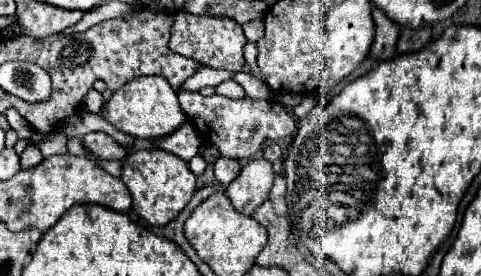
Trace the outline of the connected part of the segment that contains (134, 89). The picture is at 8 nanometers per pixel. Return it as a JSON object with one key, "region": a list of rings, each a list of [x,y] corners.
{"region":[[[139,77],[131,83],[125,83],[125,87],[117,89],[111,99],[105,105],[103,119],[109,121],[113,127],[117,127],[123,133],[129,133],[139,139],[157,139],[163,135],[169,135],[175,131],[183,121],[183,109],[177,101],[175,89],[167,83],[163,77]]]}

